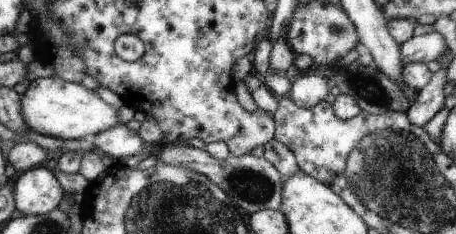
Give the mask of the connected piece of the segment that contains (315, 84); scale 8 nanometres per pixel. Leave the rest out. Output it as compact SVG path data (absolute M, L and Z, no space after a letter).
M307 73L291 84L288 96L300 108L310 108L327 97L331 85L325 78Z

